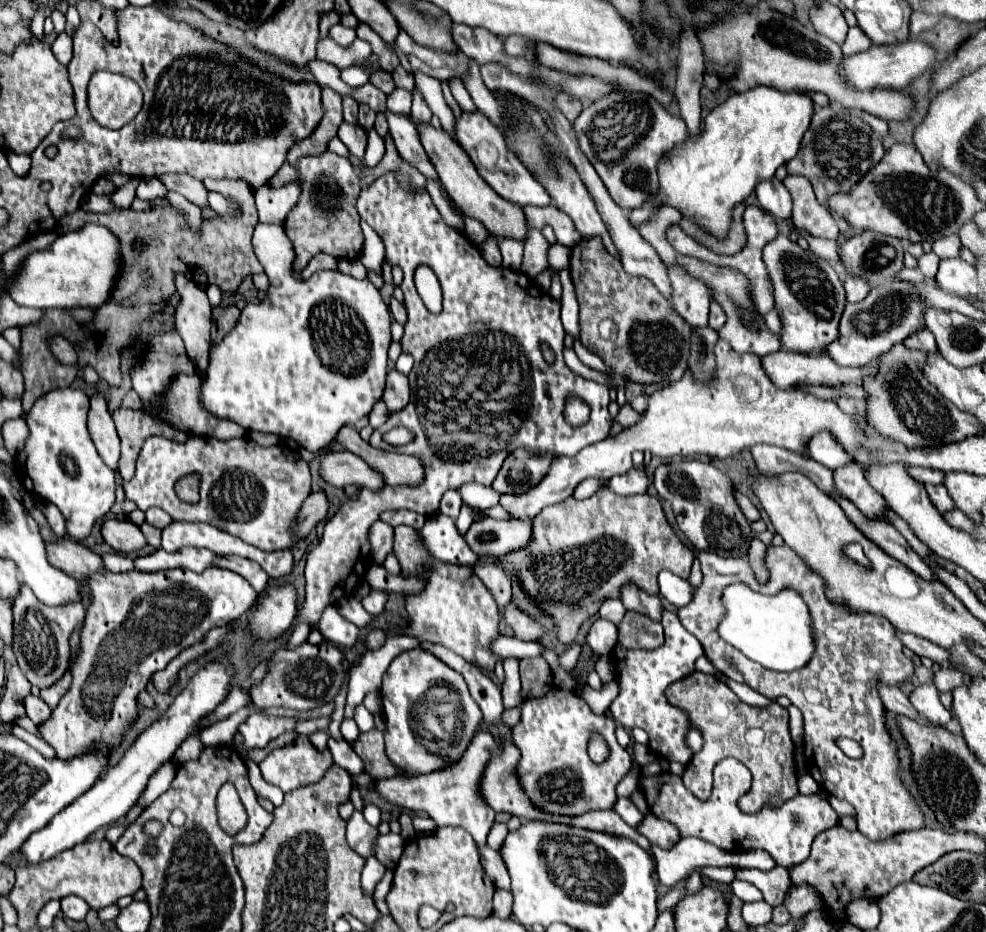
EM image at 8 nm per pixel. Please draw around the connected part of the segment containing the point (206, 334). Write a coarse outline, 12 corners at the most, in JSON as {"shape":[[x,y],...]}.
{"shape":[[176,276],[180,334],[196,374],[210,360],[210,302],[202,288]]}

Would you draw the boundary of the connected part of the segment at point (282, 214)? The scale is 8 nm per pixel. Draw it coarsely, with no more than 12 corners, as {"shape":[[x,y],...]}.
{"shape":[[294,182],[256,190],[258,222],[282,226],[298,202]]}

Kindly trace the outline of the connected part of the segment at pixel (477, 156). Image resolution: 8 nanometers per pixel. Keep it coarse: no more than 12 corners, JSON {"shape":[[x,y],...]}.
{"shape":[[462,112],[454,134],[504,200],[552,198],[482,112]]}

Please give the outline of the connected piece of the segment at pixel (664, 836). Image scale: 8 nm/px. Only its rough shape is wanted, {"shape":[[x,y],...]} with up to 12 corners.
{"shape":[[646,814],[638,832],[660,848],[672,848],[678,828]]}

